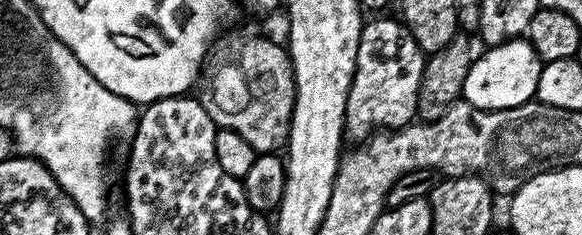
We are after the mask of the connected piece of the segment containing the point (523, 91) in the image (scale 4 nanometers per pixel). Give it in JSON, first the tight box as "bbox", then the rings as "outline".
{"bbox":[461,39,542,109],"outline":[[[514,39],[504,41],[484,50],[486,53],[476,58],[467,71],[461,97],[477,109],[510,109],[522,105],[524,101],[534,100],[541,74],[542,60],[530,47],[528,40]]]}

